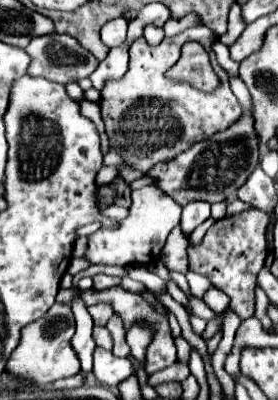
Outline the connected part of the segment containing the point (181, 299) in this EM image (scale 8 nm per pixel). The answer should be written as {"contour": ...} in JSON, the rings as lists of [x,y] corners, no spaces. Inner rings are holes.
{"contour":[[[173,280],[168,281],[166,285],[167,292],[173,297],[173,299],[179,302],[187,310],[189,315],[193,315],[193,313],[191,313],[191,311],[189,311],[189,309],[187,308],[187,296],[181,291],[178,285]]]}

